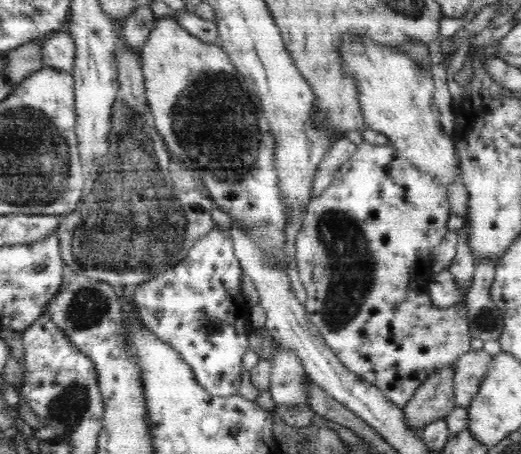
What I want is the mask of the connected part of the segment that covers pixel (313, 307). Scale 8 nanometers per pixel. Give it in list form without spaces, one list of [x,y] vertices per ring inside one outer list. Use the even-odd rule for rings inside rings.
[[[372,145],[354,153],[350,160],[346,160],[342,164],[342,168],[336,173],[332,184],[320,196],[313,197],[308,202],[304,214],[302,226],[296,236],[295,259],[298,263],[300,281],[308,294],[308,300],[304,305],[307,319],[320,332],[325,344],[329,345],[329,348],[336,353],[341,363],[349,371],[360,375],[367,383],[377,386],[389,398],[390,402],[404,408],[416,389],[428,378],[428,375],[437,369],[454,364],[464,352],[471,350],[470,342],[473,337],[469,330],[468,308],[463,303],[444,308],[434,306],[426,288],[431,283],[432,254],[449,231],[447,222],[451,215],[451,208],[448,202],[447,187],[442,185],[438,179],[434,180],[430,173],[414,166],[396,151],[394,145]]]

